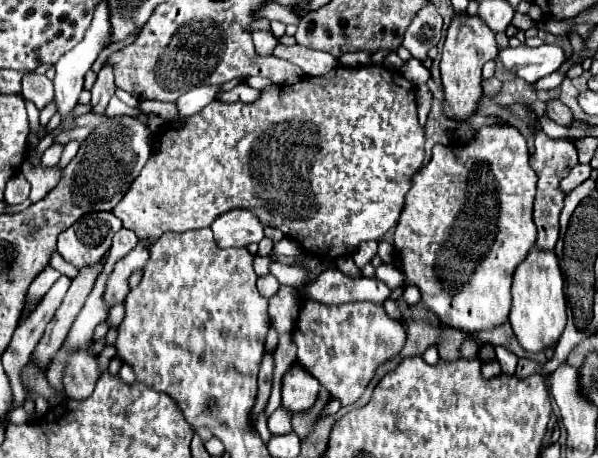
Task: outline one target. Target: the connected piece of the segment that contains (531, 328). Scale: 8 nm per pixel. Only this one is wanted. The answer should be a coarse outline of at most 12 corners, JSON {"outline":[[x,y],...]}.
{"outline":[[554,252],[516,268],[508,322],[526,352],[556,346],[566,326]]}

